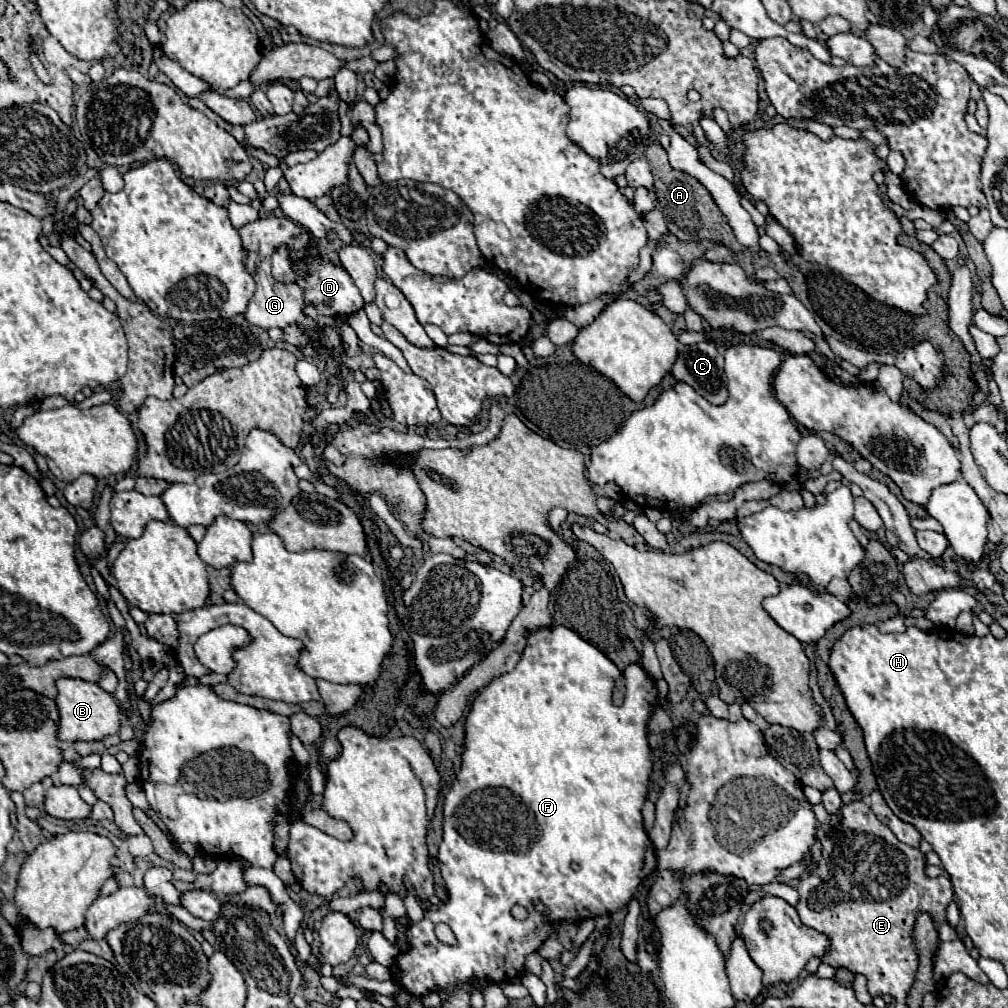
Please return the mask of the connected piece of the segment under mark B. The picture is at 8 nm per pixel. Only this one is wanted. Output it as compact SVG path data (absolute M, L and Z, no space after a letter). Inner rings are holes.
M61 677L59 681L55 681L55 685L57 685L55 703L59 709L59 729L57 729L59 741L101 741L103 737L119 731L121 709L115 697L105 693L97 683Z

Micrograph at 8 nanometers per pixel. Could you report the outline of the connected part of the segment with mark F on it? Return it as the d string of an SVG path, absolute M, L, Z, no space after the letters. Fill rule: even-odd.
M553 625L551 629L537 629L535 633L527 633L527 645L523 651L521 661L515 665L513 671L503 673L501 677L495 677L487 687L483 687L467 715L465 721L465 741L463 741L463 753L461 753L461 769L457 773L457 783L453 783L451 791L445 797L443 805L443 841L439 845L439 863L441 863L441 875L447 883L449 891L449 901L441 905L439 909L425 910L423 919L417 925L411 925L407 931L409 937L409 951L403 953L403 957L395 959L397 973L393 979L405 987L413 995L427 995L429 991L439 991L453 987L461 981L467 981L471 977L487 983L495 981L509 981L511 977L517 977L523 973L523 961L525 955L537 951L541 943L549 937L547 923L559 923L563 919L567 921L579 921L587 917L597 917L597 915L611 915L617 909L625 907L633 895L637 893L637 887L641 879L645 879L653 869L655 869L655 849L643 829L643 817L641 817L641 807L643 799L647 795L647 781L651 775L651 759L649 759L649 743L647 743L647 719L653 711L653 699L657 703L657 689L651 681L651 677L639 667L631 665L631 669L625 669L625 681L627 681L627 691L623 697L621 705L611 703L613 687L619 677L619 669L591 643L583 641L575 631L563 627L563 625ZM571 863L579 865L579 871L571 869ZM533 899L541 899L549 911L551 917L541 917L533 909ZM513 905L523 905L529 913L527 919L517 921L511 915ZM435 923L447 923L455 937L457 945L447 947L435 939L433 927Z

